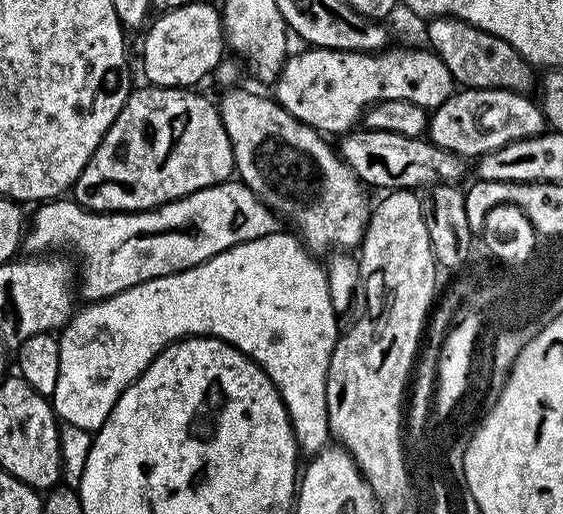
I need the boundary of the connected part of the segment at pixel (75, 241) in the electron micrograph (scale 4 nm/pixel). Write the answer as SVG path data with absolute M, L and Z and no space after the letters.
M236 178L145 212L89 212L72 198L57 198L37 208L40 209L33 214L32 220L30 216L22 237L23 247L28 247L32 254L56 254L52 252L69 248L73 257L80 256L84 263L84 281L81 284L79 281L78 292L88 302L122 294L122 290L150 282L150 278L162 278L205 264L214 254L222 254L254 238L269 236L278 228L277 214L256 196L254 190Z

